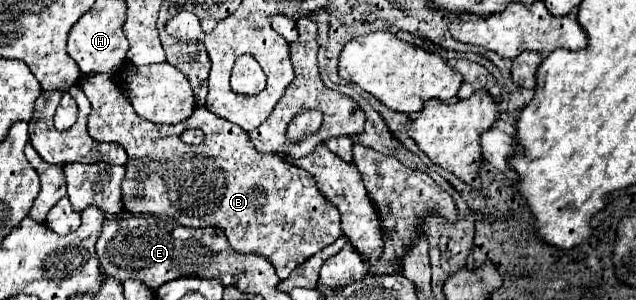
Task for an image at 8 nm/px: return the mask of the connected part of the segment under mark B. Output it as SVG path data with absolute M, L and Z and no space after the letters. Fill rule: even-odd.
M94 74L88 80L80 78L76 84L84 90L92 104L92 112L88 116L90 138L94 138L96 142L116 142L124 146L128 154L126 176L122 182L124 206L128 212L168 216L174 218L178 224L192 228L220 228L236 252L258 254L270 260L280 280L288 278L300 262L314 256L318 250L336 242L342 236L340 214L336 206L332 206L332 202L326 200L326 196L318 190L314 178L302 168L290 164L284 154L262 154L254 150L248 134L240 126L218 118L204 106L196 108L186 124L156 124L140 118L134 112L132 104L118 90L110 74ZM184 128L200 128L206 134L204 142L198 146L184 144L180 140L180 132Z

